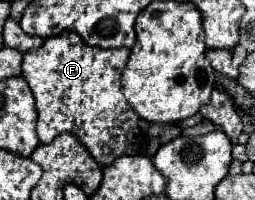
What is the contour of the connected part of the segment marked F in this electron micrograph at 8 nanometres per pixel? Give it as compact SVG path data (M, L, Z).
M75 32L51 36L41 48L25 52L21 68L35 96L39 112L37 136L41 144L49 144L63 132L73 134L101 166L111 164L123 154L135 152L141 136L139 116L131 110L121 92L121 72L127 58L129 48L93 48Z

